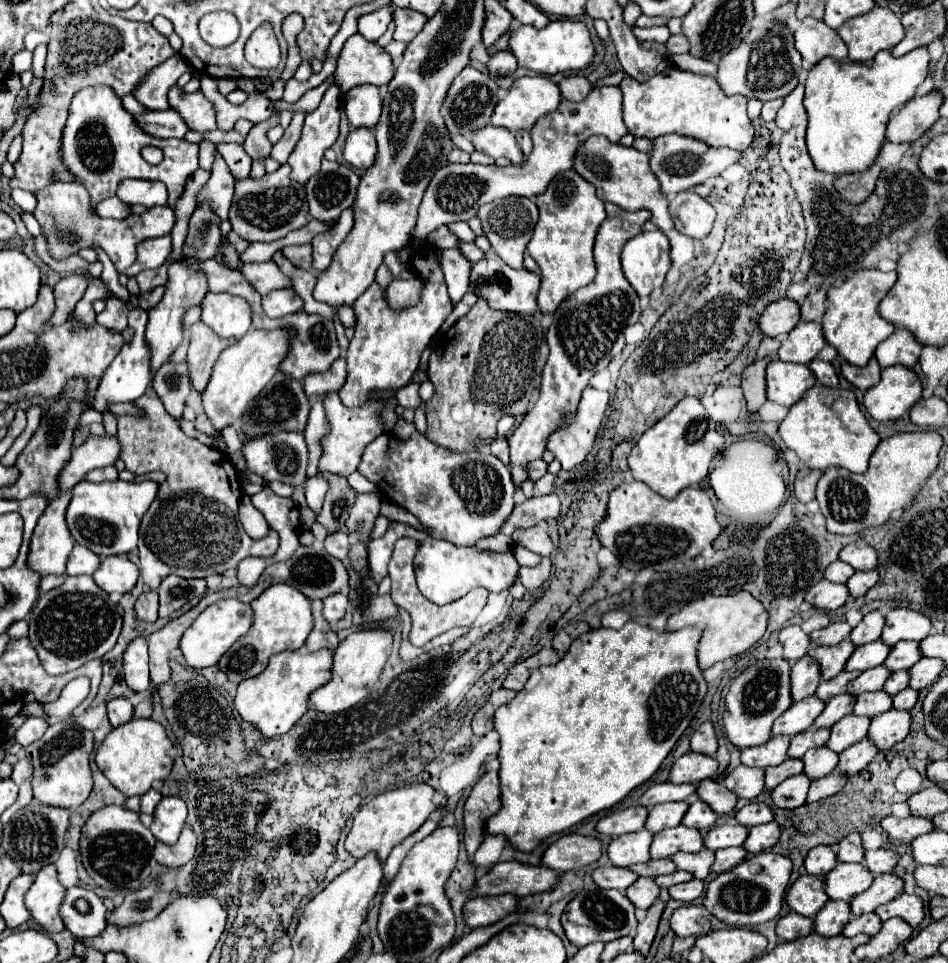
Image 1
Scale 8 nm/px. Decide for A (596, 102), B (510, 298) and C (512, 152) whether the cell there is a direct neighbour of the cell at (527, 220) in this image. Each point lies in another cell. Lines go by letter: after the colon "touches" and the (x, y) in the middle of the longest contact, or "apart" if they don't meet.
A: touches (502, 198)
B: touches (505, 261)
C: apart

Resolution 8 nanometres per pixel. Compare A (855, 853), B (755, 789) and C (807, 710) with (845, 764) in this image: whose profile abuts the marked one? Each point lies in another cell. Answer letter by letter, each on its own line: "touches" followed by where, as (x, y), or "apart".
A: apart
B: apart
C: apart

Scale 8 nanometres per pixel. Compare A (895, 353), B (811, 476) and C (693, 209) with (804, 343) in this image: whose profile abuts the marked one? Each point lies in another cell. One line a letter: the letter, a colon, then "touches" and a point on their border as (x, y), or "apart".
A: apart
B: apart
C: apart

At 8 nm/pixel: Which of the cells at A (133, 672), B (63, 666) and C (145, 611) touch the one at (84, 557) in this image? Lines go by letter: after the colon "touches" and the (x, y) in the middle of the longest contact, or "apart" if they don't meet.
A: apart
B: touches (79, 574)
C: apart

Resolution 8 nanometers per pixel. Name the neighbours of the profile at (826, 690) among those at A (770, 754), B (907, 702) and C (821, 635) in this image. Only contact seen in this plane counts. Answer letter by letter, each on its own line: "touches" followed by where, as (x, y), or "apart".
A: apart
B: apart
C: apart

